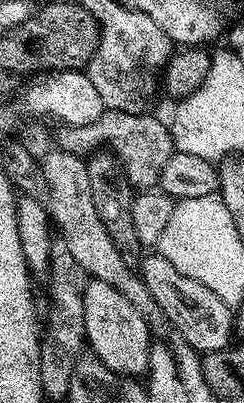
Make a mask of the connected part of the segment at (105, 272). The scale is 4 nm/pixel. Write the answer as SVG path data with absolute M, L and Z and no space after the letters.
M60 147L54 150L54 153L49 153L46 157L42 156L40 163L47 190L48 214L60 240L67 243L72 257L78 261L79 267L83 267L85 274L94 281L111 283L111 287L115 287L115 291L119 291L119 295L124 295L127 303L131 303L131 307L135 307L135 311L143 315L150 330L166 328L167 322L162 317L161 309L155 303L155 299L151 299L151 291L147 291L140 276L123 263L123 255L116 251L103 227L102 220L95 211L86 162L76 153L69 153Z

